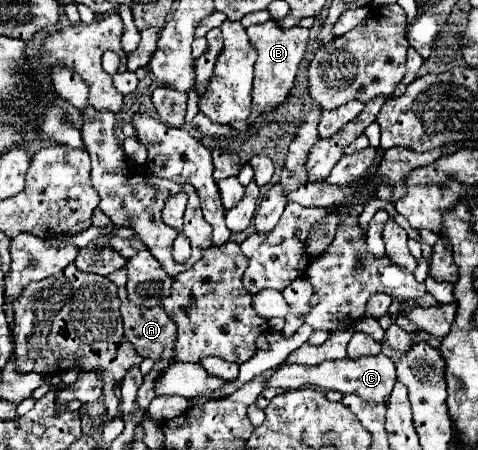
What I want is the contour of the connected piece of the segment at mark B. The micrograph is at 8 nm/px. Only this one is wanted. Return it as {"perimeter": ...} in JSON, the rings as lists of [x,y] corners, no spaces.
{"perimeter":[[[267,20],[265,24],[249,26],[247,36],[249,36],[251,46],[257,50],[255,80],[253,80],[253,92],[251,92],[253,110],[251,110],[251,116],[247,120],[237,120],[237,122],[231,124],[237,130],[245,130],[245,126],[253,124],[263,110],[269,110],[269,108],[281,104],[287,98],[287,94],[293,86],[293,80],[295,80],[295,74],[297,74],[297,66],[299,66],[299,62],[305,54],[305,44],[307,44],[307,38],[309,38],[309,30],[305,30],[305,28],[283,30],[283,28],[279,28],[279,24],[275,20]]]}

